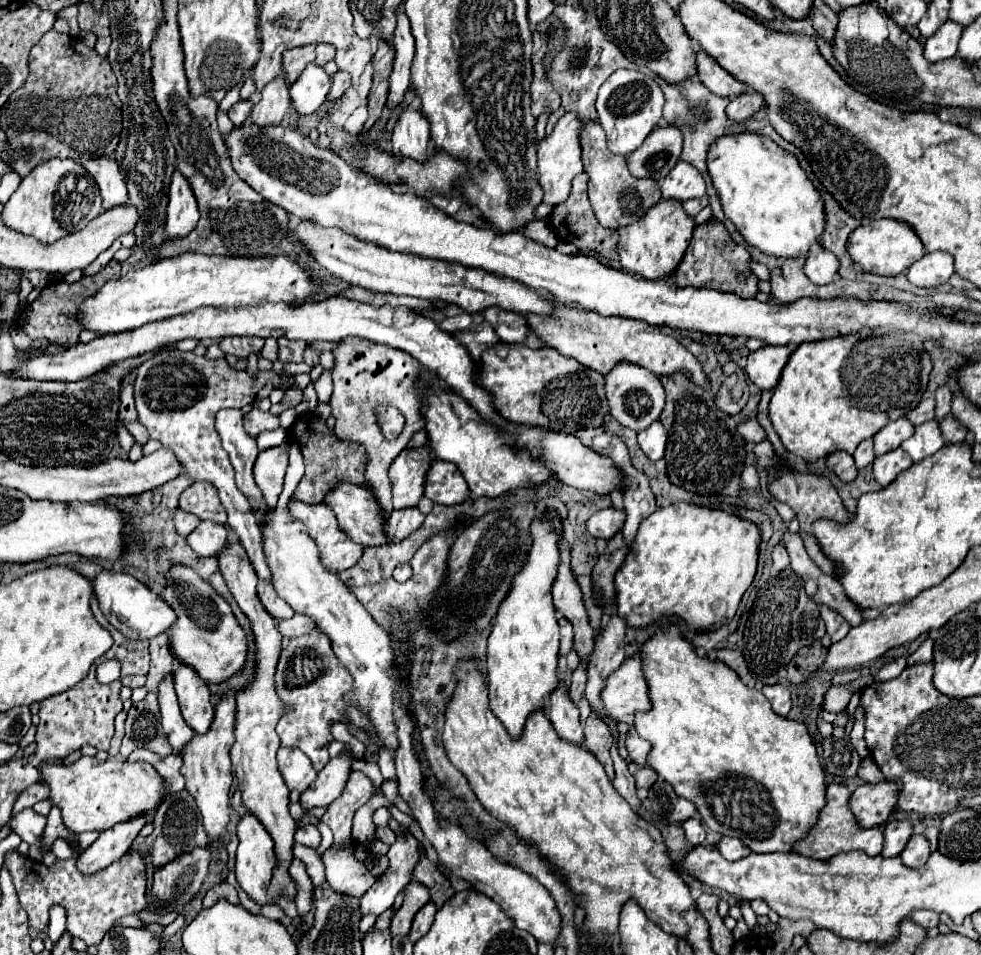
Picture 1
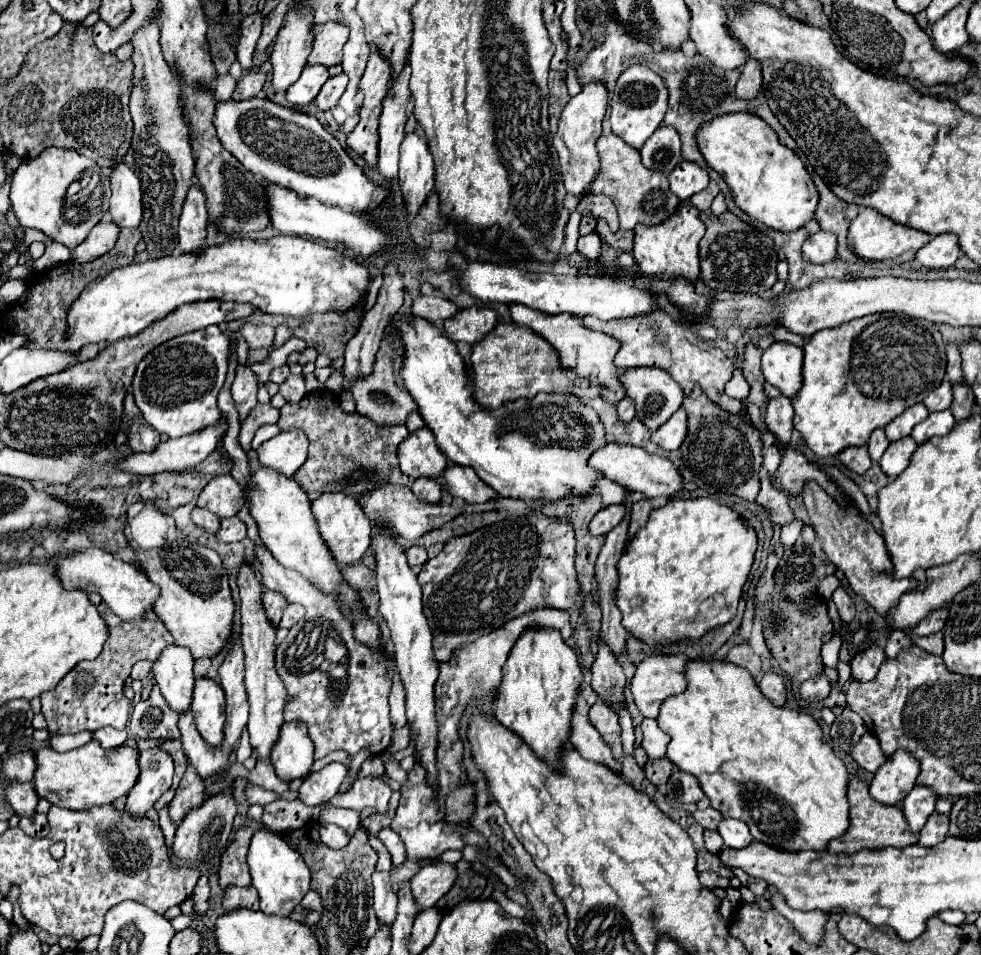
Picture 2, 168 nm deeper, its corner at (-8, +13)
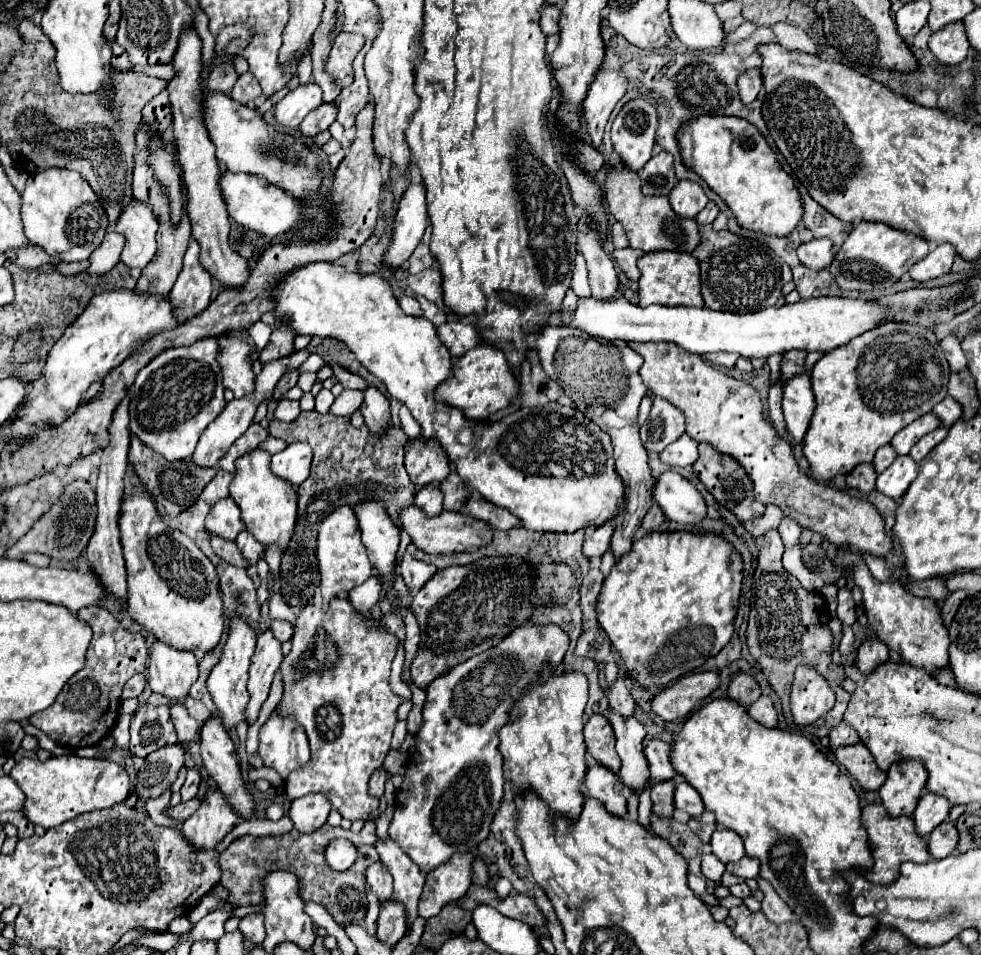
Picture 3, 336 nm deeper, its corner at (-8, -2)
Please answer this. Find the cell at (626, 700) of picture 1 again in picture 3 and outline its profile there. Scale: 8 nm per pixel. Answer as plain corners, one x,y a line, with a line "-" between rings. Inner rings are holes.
714,671
684,675
652,699
652,711
666,723
684,719
694,705
708,697
718,685
720,677

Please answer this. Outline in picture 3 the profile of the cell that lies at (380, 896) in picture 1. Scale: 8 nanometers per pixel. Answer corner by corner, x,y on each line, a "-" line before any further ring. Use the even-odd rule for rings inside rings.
524,625
524,627
518,627
518,631
512,631
502,643
498,643
498,647
492,647
490,651
484,651
482,655
476,655
472,659
468,659
466,663
460,663
458,667
452,667
450,671
446,671
444,675
436,677
430,687
426,689
426,703
424,703
424,709
422,709
422,715
424,715
424,723
422,723
422,729
418,731
416,735
416,749
418,753
408,757
408,763
406,763
406,775
404,775
404,783
396,795
396,811
394,811
394,817
392,817
392,823
390,823
390,837
394,839
394,843
420,867
422,873
430,873
432,869
444,865
454,853
468,853
472,849
478,847
478,843
482,843
490,831
490,823
492,823
492,817
494,817
494,811
498,809
500,805
500,799
502,799
502,785
504,785
504,777
502,777
502,755
498,751
498,731
500,727
508,721
508,711
514,703
514,699
518,699
518,695
526,689
528,683
534,683
542,665
544,663
550,663
552,667
558,667
558,663
564,659
564,653
568,649
568,635
558,627
558,625

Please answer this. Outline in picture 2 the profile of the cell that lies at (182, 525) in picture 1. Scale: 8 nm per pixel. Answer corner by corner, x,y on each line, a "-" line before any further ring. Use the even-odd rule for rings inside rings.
196,508
196,510
192,512
192,520
194,520
196,526
204,528
204,530
210,532
210,534
216,534
218,528
220,528
220,518
214,516
212,512
206,512
206,510
200,510
200,508

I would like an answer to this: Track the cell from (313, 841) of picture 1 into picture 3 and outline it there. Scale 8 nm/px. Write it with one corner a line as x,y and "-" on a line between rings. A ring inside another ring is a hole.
332,839
326,847
326,863
336,871
346,871
356,859
356,847
348,839

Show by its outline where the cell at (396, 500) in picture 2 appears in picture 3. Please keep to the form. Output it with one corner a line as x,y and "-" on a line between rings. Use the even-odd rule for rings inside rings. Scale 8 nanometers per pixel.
410,505
406,509
400,511
400,529
404,533
410,535
412,543
424,551
424,553
458,553
458,551
470,551
476,547
482,547
486,543
490,543
492,539
492,529
478,519
466,515
466,513
458,513
458,511
442,511
436,517
426,517
426,513
422,513
416,505
-
480,529
480,531
478,531
-
478,533
480,533
480,541
478,541

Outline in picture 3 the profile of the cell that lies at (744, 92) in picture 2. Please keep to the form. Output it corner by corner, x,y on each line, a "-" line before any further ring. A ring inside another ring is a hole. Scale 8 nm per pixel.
748,69
738,77
738,89
742,103
752,103
762,89
762,75
760,69

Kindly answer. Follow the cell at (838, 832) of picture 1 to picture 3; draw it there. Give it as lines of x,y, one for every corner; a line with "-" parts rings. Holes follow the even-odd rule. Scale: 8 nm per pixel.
870,803
862,807
862,827
868,829
868,843
870,851
874,857
874,865
870,871
860,871
870,883
892,883
898,877
898,867
904,861
914,861
914,863
926,863
930,861
926,841
920,839
914,831
912,819
910,817
888,817
882,805

